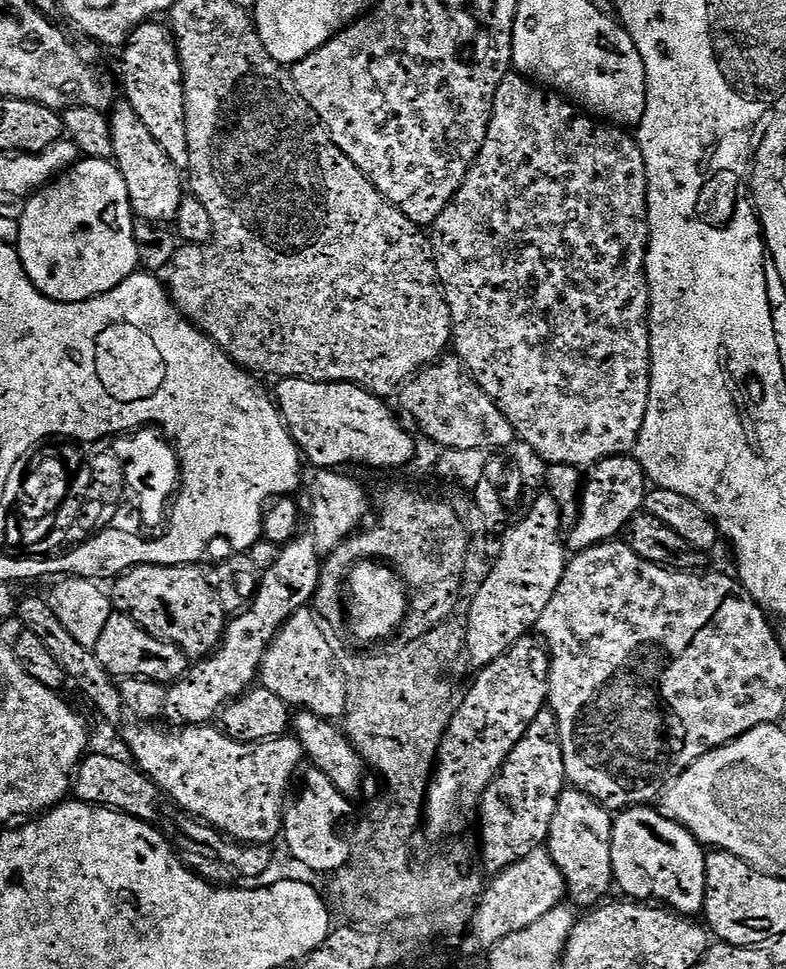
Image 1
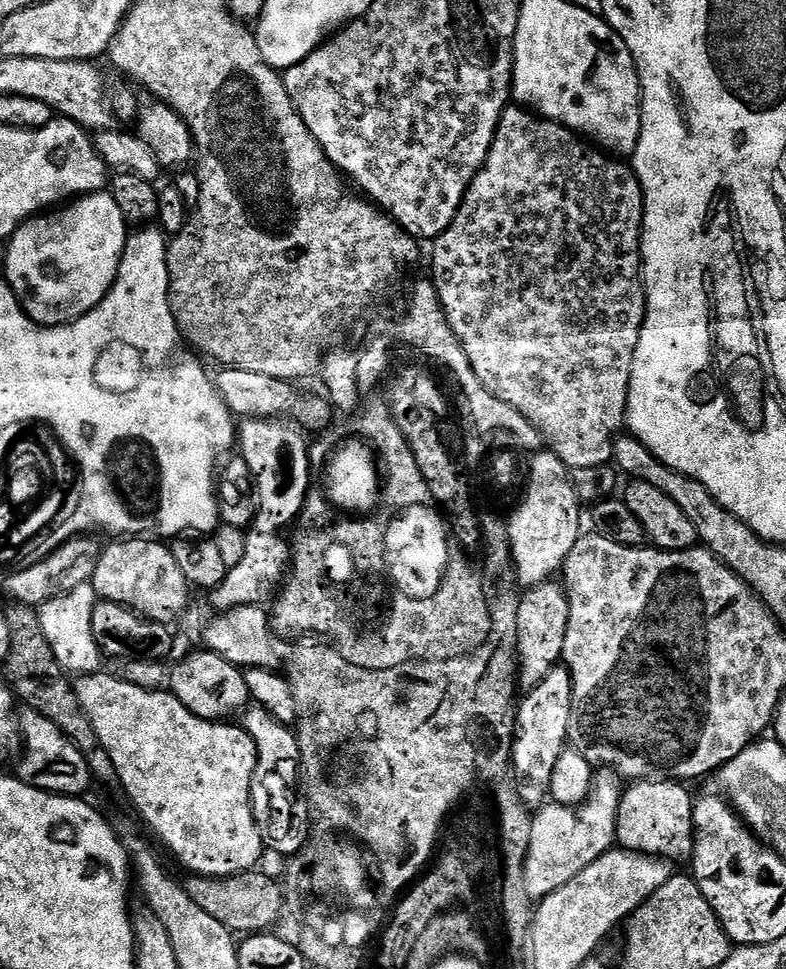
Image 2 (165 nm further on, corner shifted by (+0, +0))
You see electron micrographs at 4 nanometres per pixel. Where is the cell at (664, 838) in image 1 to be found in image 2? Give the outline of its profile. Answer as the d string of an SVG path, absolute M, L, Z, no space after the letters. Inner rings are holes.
M641 780L620 798L620 810L616 819L616 844L623 851L642 856L654 856L661 860L691 861L694 847L692 810L694 796L680 782L666 780Z

